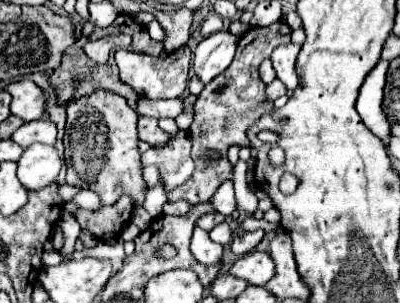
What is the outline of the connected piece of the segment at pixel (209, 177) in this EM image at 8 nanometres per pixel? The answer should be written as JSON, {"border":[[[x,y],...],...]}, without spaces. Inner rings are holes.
{"border":[[[278,21],[270,27],[250,29],[248,33],[244,33],[240,37],[236,57],[228,65],[228,69],[202,89],[202,93],[198,95],[198,101],[194,105],[194,123],[190,125],[190,137],[194,137],[192,139],[192,157],[196,163],[196,171],[184,185],[170,191],[168,201],[184,199],[190,205],[204,203],[216,193],[216,189],[224,181],[232,179],[232,165],[226,157],[228,147],[238,145],[238,143],[248,145],[250,143],[246,137],[248,125],[254,123],[264,111],[270,109],[270,107],[266,107],[266,103],[268,103],[266,93],[264,93],[266,85],[258,77],[258,67],[266,57],[270,57],[270,53],[280,43],[290,41],[290,33],[292,33],[292,29],[284,21]],[[202,137],[208,137],[208,139],[202,139]]]}

